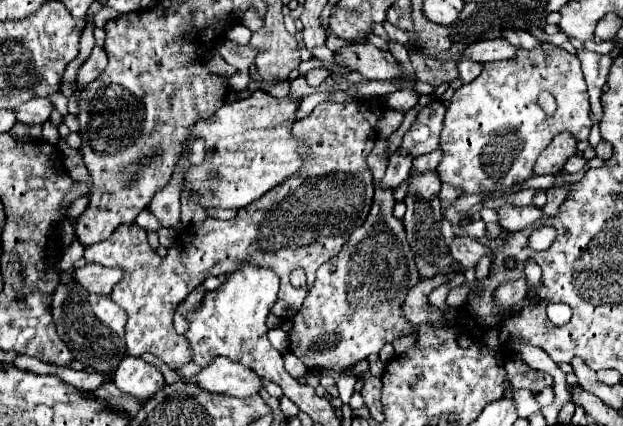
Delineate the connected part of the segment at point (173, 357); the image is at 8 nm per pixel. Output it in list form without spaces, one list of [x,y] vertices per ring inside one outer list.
[[[360,100],[318,104],[312,110],[312,114],[308,118],[296,122],[296,126],[292,130],[296,136],[304,138],[306,142],[312,142],[312,158],[308,158],[308,162],[304,162],[304,170],[300,170],[300,174],[296,174],[296,178],[288,178],[282,184],[274,186],[272,190],[268,190],[262,198],[258,198],[250,206],[238,208],[238,216],[234,220],[214,222],[212,218],[206,218],[202,222],[186,226],[186,232],[182,230],[176,244],[168,250],[166,258],[160,258],[158,254],[154,254],[154,250],[148,244],[144,228],[140,228],[134,222],[120,224],[112,232],[110,238],[106,238],[98,244],[86,246],[86,250],[84,250],[86,262],[98,262],[102,266],[120,266],[126,272],[122,282],[112,288],[110,298],[118,306],[122,306],[124,312],[128,314],[128,322],[126,322],[126,354],[128,356],[140,356],[142,352],[152,352],[160,360],[164,360],[172,370],[190,362],[188,340],[184,336],[178,336],[172,326],[172,316],[176,312],[176,306],[196,286],[200,286],[204,282],[204,278],[228,274],[228,272],[236,270],[236,266],[240,262],[252,262],[258,266],[272,268],[280,276],[278,302],[272,308],[272,314],[282,320],[290,320],[292,316],[296,316],[308,290],[296,290],[294,286],[290,286],[288,276],[290,276],[292,268],[296,268],[296,266],[306,268],[308,282],[314,282],[318,266],[340,252],[344,238],[348,238],[348,234],[352,230],[356,230],[356,226],[360,226],[360,222],[364,222],[364,218],[368,216],[368,210],[372,206],[372,194],[374,194],[372,180],[374,178],[372,178],[372,170],[366,164],[366,158],[372,152],[377,136],[375,129],[362,116],[360,106],[362,106]]]

